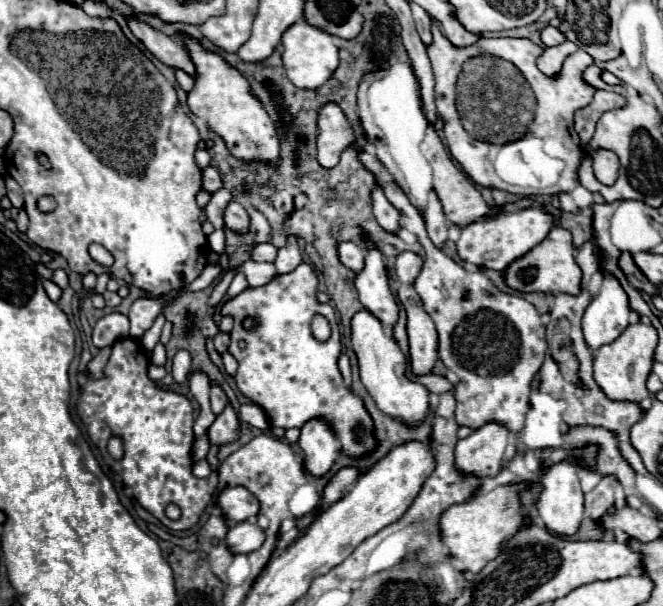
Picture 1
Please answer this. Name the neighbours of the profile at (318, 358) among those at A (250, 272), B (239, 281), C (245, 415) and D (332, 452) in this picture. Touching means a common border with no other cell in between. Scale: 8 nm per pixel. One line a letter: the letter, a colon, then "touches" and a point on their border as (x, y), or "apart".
A: touches (264, 283)
B: touches (239, 293)
C: touches (263, 411)
D: touches (329, 427)

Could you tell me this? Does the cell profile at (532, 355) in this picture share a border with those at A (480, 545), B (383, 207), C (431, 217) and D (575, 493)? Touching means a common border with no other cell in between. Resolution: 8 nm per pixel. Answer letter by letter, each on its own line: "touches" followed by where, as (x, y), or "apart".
A: touches (519, 496)
B: touches (391, 204)
C: touches (427, 233)
D: touches (534, 503)

